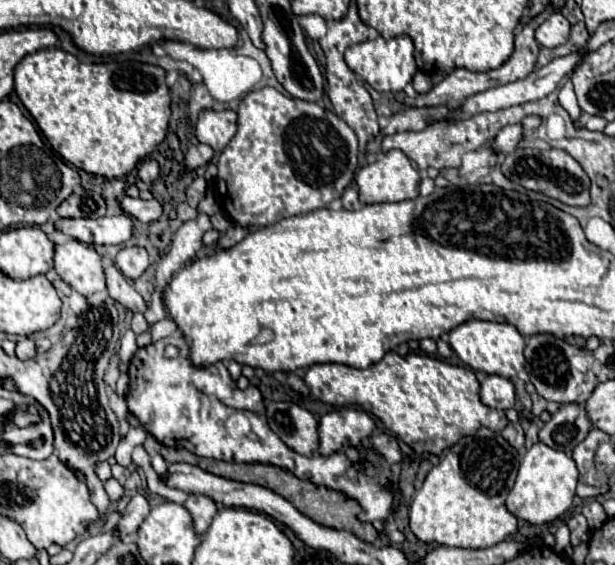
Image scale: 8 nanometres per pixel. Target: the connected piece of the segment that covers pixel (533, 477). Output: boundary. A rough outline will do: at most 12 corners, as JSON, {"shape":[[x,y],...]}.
{"shape":[[538,442],[506,508],[534,526],[572,506],[572,458]]}

